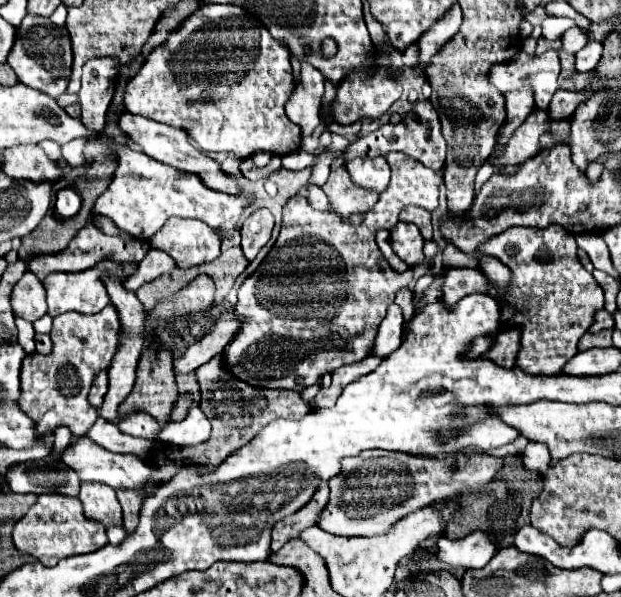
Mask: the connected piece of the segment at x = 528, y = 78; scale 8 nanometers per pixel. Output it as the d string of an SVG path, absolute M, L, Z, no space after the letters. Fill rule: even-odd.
M520 50L512 60L502 62L502 64L494 64L488 72L488 82L498 88L500 92L508 92L508 90L518 90L518 88L532 88L534 92L534 102L536 106L548 106L554 92L558 90L558 74L560 74L560 58L558 58L558 50L548 50L540 56L530 56L524 50Z

